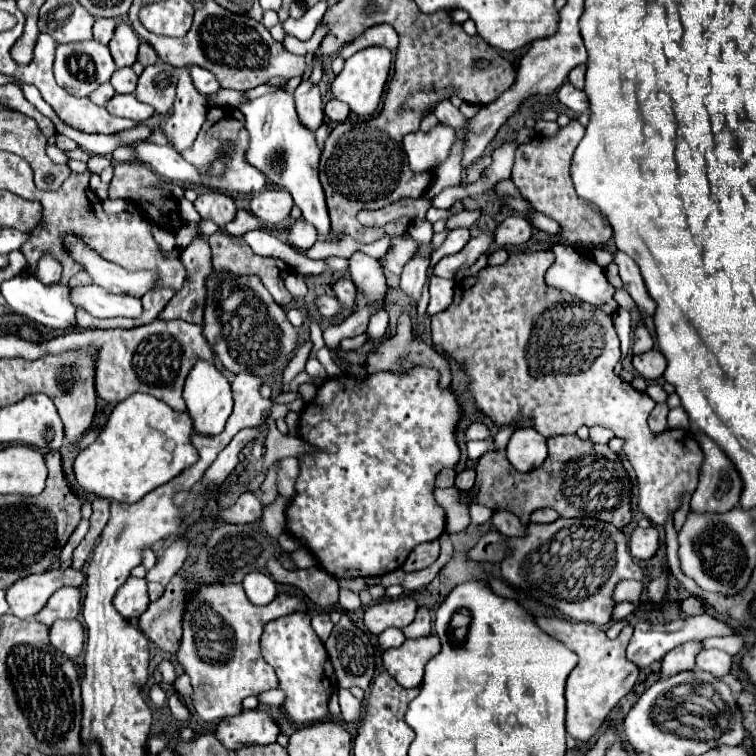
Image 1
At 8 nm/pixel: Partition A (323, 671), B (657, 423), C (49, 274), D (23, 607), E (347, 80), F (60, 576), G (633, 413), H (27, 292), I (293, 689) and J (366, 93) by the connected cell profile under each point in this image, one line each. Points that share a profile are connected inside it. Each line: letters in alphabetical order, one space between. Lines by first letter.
A I
B
C
D F
E J
G
H

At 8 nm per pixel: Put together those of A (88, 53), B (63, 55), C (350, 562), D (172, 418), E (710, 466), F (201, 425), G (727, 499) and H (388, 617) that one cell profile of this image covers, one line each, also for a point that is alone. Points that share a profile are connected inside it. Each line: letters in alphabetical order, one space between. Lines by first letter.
A B
C
D
E G
F
H

